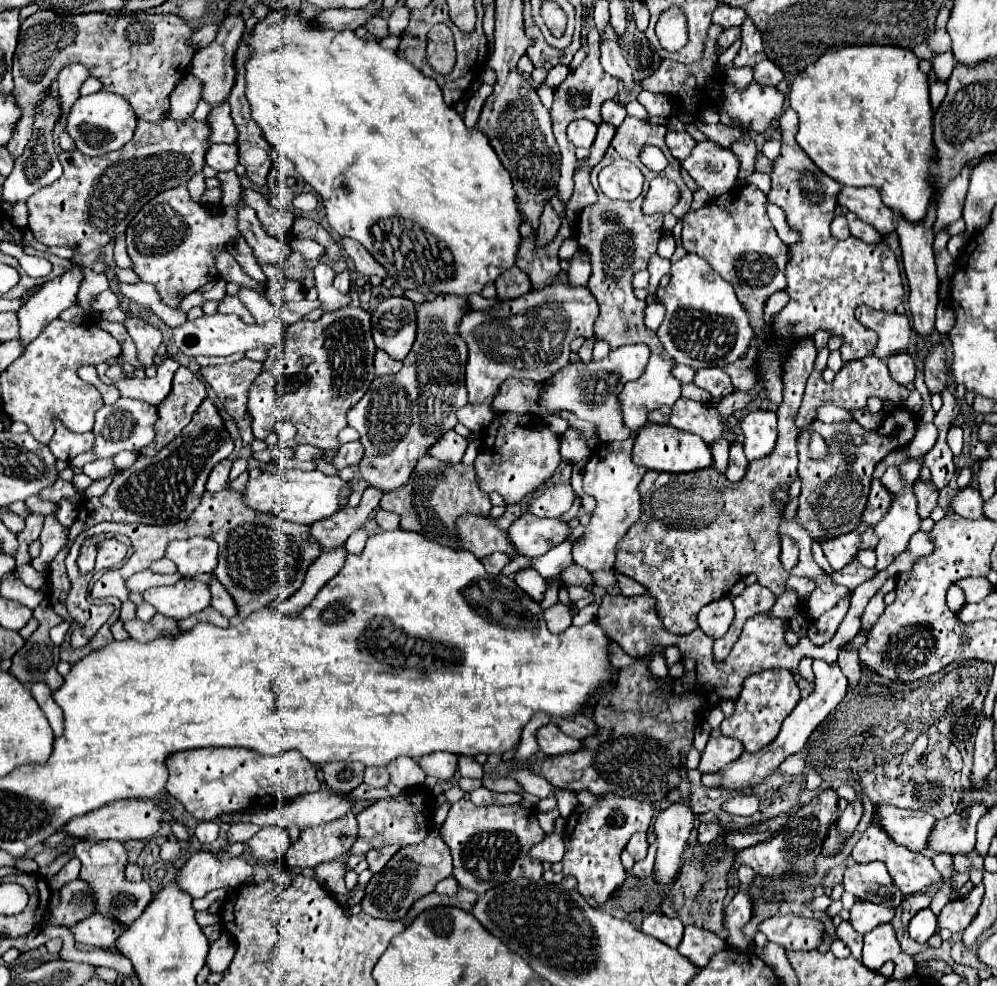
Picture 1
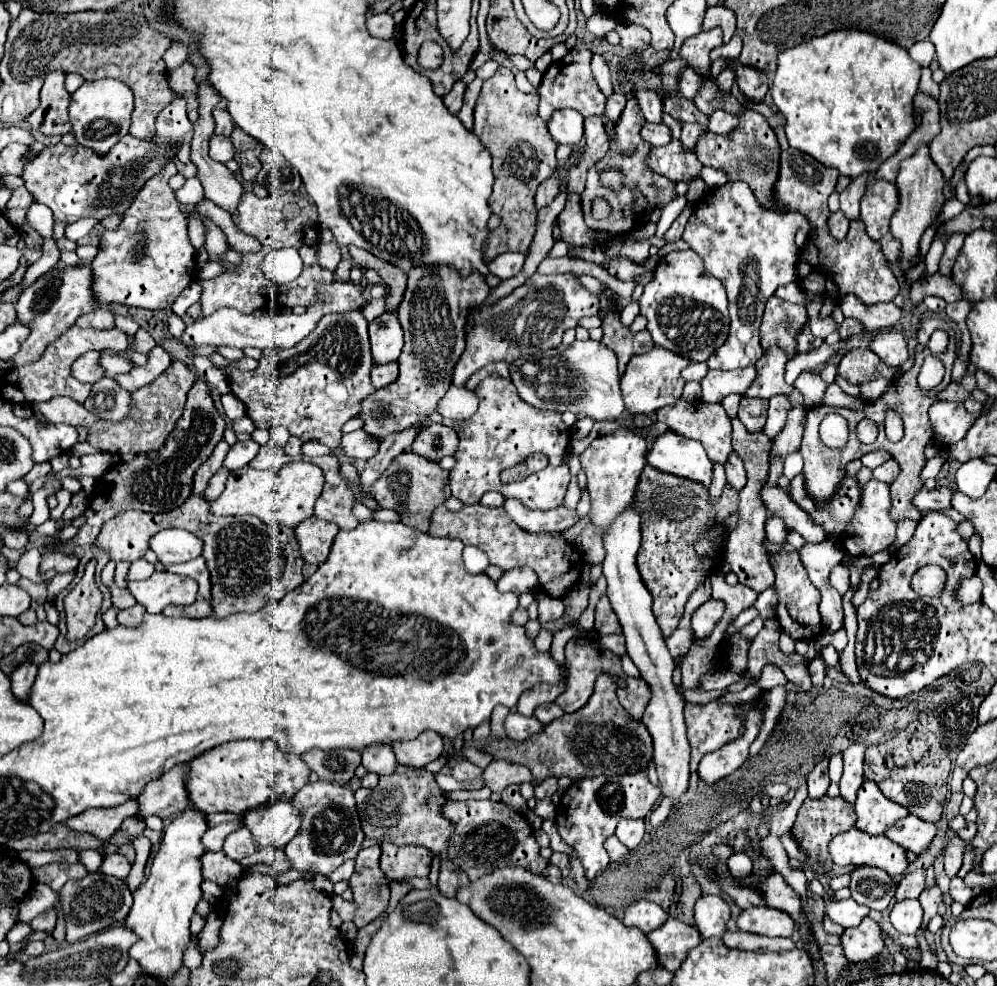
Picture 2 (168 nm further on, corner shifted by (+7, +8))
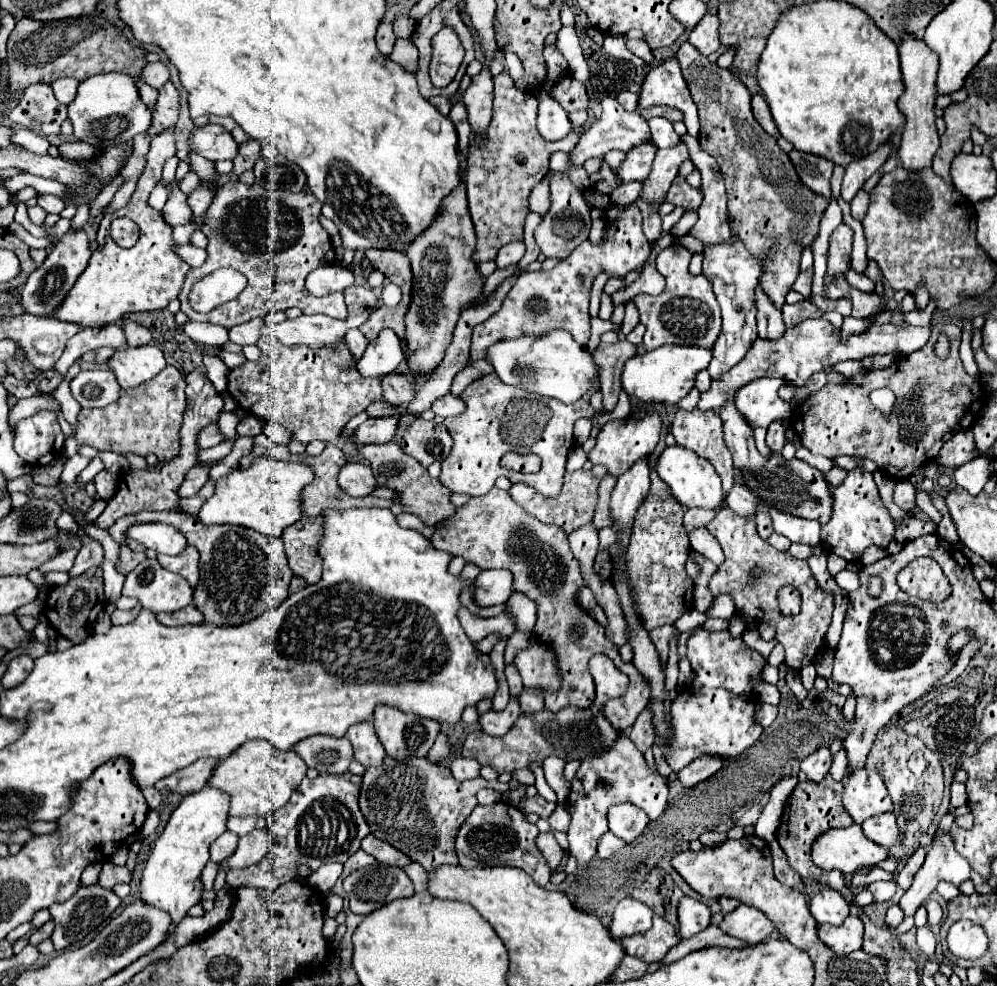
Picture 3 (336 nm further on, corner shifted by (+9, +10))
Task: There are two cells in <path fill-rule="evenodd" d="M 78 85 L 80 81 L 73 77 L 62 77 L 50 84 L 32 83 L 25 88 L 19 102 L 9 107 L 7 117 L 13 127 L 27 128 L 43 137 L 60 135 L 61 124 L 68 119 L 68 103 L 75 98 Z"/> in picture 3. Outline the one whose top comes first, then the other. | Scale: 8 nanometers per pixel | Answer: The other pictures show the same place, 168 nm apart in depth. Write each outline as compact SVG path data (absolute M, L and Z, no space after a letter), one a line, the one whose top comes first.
M62 77L50 84L57 101L68 105L75 98L80 81L73 77Z
M32 83L6 113L13 127L27 128L42 135L60 135L61 124L68 119L68 105L57 101L51 84Z

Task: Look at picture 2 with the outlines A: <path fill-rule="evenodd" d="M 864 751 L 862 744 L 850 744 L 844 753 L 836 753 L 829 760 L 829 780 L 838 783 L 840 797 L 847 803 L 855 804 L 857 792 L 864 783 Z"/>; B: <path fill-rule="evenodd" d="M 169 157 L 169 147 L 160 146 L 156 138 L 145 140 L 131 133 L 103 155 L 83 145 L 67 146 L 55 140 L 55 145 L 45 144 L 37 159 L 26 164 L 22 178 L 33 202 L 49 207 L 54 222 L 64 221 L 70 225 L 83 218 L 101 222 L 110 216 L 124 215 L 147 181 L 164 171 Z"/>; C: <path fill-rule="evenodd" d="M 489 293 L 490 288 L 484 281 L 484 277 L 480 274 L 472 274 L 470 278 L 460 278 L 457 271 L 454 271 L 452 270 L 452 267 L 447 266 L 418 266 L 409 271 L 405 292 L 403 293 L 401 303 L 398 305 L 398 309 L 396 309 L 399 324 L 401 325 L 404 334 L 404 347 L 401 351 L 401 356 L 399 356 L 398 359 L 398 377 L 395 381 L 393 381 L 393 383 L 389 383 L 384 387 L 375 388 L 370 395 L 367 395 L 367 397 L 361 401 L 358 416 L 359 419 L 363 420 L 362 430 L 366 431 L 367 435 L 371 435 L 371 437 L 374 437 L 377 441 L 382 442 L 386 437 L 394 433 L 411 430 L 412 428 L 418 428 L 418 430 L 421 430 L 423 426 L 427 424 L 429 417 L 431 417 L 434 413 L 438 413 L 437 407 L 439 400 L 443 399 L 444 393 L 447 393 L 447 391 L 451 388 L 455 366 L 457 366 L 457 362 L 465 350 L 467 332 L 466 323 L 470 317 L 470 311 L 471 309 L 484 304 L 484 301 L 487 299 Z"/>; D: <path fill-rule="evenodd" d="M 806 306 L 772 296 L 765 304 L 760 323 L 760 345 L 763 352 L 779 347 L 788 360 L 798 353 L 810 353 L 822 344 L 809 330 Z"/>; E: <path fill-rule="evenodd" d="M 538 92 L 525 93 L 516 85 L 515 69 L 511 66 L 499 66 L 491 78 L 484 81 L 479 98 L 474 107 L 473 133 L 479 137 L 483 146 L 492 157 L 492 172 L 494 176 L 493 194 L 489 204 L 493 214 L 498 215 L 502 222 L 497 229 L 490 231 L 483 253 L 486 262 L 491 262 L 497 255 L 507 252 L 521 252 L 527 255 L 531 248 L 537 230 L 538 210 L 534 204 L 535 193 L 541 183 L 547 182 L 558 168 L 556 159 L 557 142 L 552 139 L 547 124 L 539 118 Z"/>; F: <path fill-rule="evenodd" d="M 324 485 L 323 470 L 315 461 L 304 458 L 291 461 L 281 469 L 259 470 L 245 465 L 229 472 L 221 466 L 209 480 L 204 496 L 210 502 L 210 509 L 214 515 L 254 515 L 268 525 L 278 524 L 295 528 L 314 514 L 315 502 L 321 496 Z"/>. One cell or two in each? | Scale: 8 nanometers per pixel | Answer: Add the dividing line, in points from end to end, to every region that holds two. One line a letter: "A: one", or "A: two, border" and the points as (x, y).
A: two, border (842, 753), (843, 767), (838, 783)
B: one
C: one
D: two, border (807, 326), (796, 335), (795, 344), (798, 352)
E: one
F: two, border (230, 472), (220, 495), (210, 502)

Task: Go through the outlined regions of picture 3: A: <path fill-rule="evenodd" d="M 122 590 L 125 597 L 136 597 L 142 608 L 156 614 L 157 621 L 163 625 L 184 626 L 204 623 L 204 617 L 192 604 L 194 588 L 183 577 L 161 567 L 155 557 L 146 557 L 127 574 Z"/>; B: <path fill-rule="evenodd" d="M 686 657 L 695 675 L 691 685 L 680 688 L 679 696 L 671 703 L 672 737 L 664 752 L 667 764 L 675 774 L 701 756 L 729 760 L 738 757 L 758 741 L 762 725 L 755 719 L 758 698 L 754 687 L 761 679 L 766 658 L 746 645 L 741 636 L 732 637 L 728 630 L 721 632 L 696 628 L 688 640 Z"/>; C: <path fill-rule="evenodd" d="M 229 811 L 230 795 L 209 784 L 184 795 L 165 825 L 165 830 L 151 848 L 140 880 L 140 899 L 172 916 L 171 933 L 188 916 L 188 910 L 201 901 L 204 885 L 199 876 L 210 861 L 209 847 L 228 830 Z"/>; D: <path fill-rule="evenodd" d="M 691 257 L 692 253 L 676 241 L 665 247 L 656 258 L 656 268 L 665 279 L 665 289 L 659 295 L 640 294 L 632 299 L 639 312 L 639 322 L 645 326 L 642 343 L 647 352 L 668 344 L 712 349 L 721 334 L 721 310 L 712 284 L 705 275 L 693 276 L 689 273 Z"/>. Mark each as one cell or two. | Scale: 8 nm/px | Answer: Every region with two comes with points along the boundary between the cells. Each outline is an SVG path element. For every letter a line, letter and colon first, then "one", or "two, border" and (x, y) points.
A: two, border (191, 604), (189, 603), (172, 612), (162, 611), (156, 614)
B: one
C: one
D: one

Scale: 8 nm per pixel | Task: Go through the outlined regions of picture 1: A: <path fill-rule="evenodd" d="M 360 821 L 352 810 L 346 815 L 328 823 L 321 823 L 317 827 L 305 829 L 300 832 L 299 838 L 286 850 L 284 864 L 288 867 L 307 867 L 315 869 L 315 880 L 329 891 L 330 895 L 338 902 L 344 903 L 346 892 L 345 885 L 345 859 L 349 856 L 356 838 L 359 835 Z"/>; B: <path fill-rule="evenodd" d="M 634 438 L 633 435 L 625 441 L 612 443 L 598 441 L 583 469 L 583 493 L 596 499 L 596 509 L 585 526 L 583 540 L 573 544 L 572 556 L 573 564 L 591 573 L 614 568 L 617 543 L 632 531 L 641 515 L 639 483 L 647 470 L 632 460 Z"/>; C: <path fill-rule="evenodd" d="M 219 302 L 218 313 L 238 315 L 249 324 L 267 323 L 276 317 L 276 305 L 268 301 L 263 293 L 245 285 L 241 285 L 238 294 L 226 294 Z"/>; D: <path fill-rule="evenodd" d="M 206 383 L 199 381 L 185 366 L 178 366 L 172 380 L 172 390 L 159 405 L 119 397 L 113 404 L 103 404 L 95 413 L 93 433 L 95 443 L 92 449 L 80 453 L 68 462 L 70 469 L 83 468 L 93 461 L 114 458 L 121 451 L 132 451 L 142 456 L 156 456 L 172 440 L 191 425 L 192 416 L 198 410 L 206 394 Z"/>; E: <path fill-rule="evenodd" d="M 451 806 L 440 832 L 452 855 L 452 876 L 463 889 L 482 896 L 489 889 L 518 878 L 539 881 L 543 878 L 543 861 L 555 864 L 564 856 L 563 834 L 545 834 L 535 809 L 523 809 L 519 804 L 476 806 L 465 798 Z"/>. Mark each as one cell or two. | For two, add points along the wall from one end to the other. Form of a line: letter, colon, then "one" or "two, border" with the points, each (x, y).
A: two, border (343, 860), (321, 862), (314, 868)
B: one
C: two, border (238, 294), (237, 297), (250, 311), (255, 321)
D: two, border (155, 406), (156, 421), (153, 424), (155, 428), (153, 441), (137, 452)
E: two, border (545, 834), (542, 840), (530, 851), (532, 856), (542, 861)

